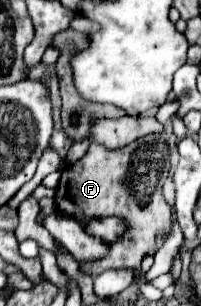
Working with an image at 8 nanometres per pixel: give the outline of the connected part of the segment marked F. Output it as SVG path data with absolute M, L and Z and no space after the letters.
M162 132L162 134L142 136L118 150L106 150L106 146L90 144L82 160L62 170L62 178L54 198L62 214L74 216L82 226L90 218L118 214L128 222L128 228L132 228L126 236L122 236L122 240L112 244L108 256L104 256L94 264L80 264L80 268L86 274L96 276L108 268L134 268L138 278L140 262L154 248L156 232L166 230L170 234L172 230L172 224L168 224L170 212L166 200L162 198L160 188L170 170L172 142L176 144L176 136L170 132Z

